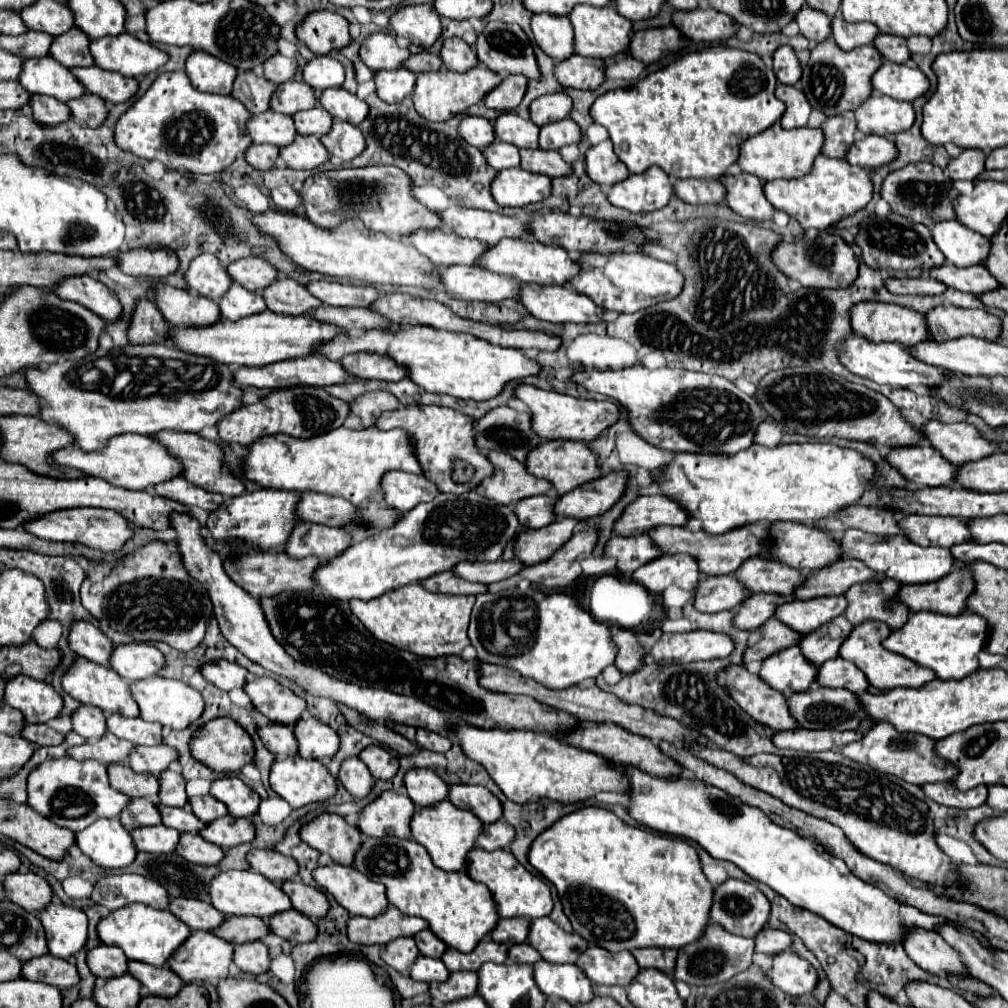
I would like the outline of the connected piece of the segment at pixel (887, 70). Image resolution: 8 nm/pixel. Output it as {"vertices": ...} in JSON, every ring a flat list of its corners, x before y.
{"vertices":[[885,61,873,75,873,87,897,101,913,101,925,95,931,83,917,67]]}

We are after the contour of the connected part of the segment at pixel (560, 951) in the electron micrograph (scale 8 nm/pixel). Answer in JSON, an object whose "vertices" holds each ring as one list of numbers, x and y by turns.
{"vertices":[[549,917,533,919,527,939,549,963,577,963,587,941,577,933,563,931]]}

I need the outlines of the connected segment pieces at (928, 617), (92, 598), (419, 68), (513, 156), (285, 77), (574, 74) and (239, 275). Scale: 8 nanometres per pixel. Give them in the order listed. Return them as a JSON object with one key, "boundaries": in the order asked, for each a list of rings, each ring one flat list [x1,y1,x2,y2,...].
{"boundaries":[[[919,611,909,615,907,623,901,629,891,631,887,639,883,639,883,647,899,653,913,663,931,669,939,679,963,679,979,669,977,653,983,649,987,641,987,621,983,621,975,613,961,613,955,617]],[[153,541,127,555,115,567,109,567,105,563,93,563,87,579,81,585,81,603,93,617,97,617,99,621,107,621,111,629,127,633,135,641,163,641,179,651,191,651,201,643,209,615,213,611,207,591,185,571,173,541]],[[421,51,421,53,411,55,407,59,407,63,403,63,403,67,413,73,427,73,427,71,439,71,443,67,443,61,439,55,433,55,429,51]],[[495,141,491,143,487,149,483,149,483,155,487,159,487,163,491,163,493,169,503,171,503,169,511,169,511,167,519,167,519,149,511,143,503,143,503,141]],[[277,53,265,63,265,77,275,85,291,81,295,73,297,73,297,59,289,59]],[[571,55,555,65,555,77,565,89,573,87,591,91,605,81,605,61]],[[247,257,227,265,227,273,233,281,243,285,249,291,263,291,263,287,271,285,279,273,261,257]]]}

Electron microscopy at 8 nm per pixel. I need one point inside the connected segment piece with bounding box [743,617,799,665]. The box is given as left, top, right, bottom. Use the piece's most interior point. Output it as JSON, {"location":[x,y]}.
{"location":[775,636]}

